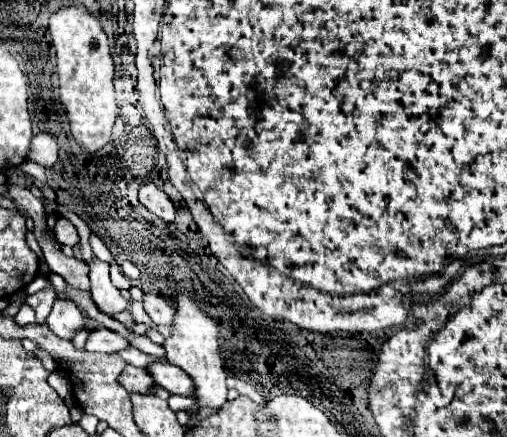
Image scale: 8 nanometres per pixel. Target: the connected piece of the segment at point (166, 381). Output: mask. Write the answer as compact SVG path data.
M156 361L156 363L148 365L146 371L152 375L154 385L166 389L168 393L178 393L178 395L184 395L184 397L192 397L194 383L188 375L184 375L184 371L180 367Z

